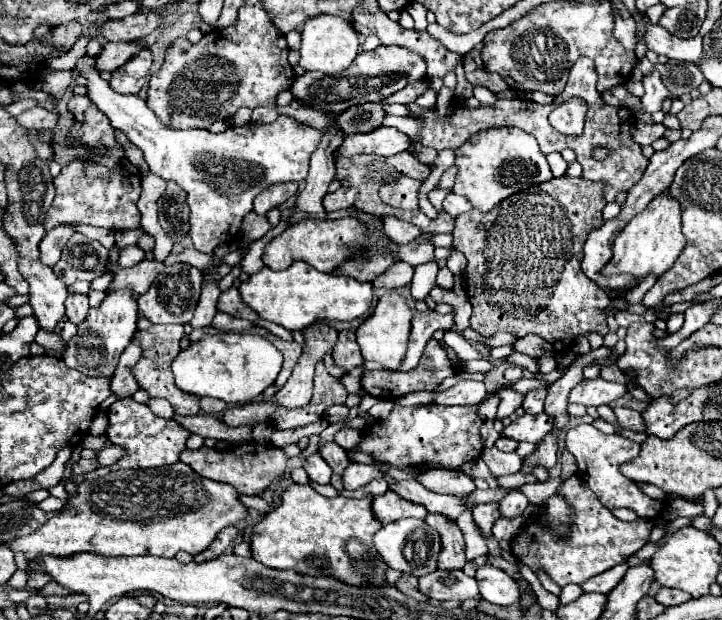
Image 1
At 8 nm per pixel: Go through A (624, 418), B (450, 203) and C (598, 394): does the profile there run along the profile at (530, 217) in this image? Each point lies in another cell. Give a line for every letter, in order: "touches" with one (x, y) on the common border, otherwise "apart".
A: apart
B: touches (463, 213)
C: apart

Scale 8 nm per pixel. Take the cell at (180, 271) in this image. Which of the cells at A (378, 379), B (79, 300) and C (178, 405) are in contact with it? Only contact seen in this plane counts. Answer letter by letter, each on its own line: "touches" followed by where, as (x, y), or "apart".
A: apart
B: apart
C: touches (168, 324)

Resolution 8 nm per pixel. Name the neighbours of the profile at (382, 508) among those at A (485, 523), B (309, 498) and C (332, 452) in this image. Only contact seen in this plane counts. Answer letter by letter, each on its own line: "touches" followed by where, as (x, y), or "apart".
A: apart
B: touches (372, 512)
C: apart

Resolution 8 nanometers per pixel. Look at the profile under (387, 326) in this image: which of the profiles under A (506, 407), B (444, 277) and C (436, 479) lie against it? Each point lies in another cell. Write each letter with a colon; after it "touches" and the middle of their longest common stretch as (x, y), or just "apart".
A: apart
B: apart
C: apart

